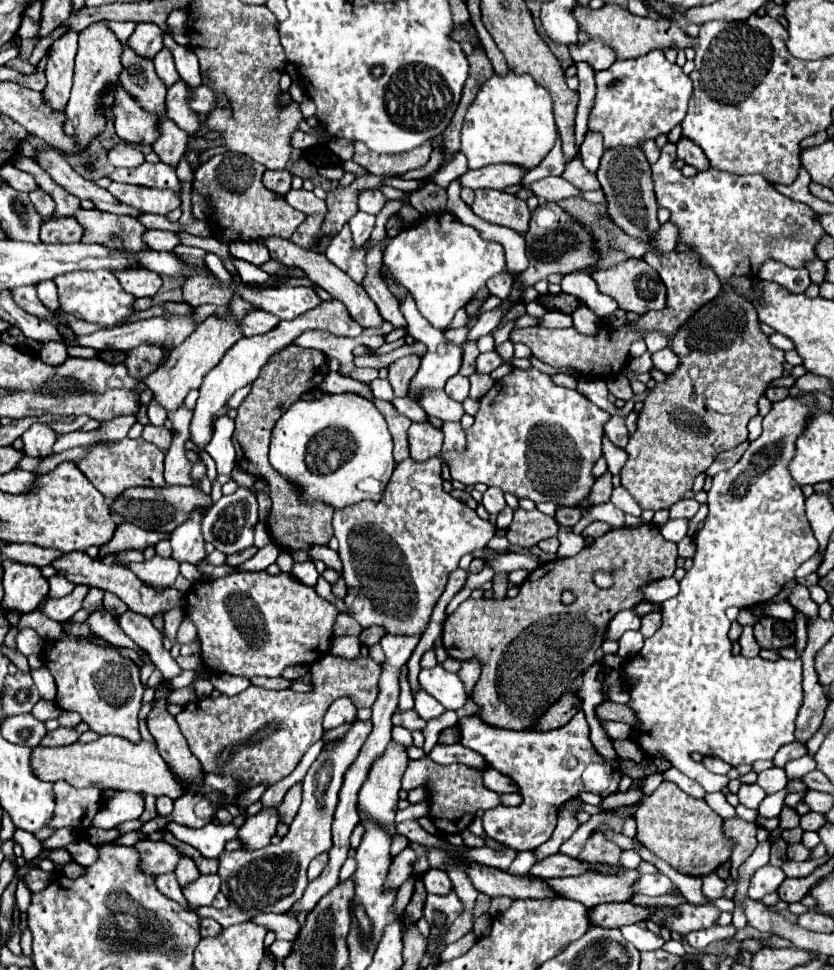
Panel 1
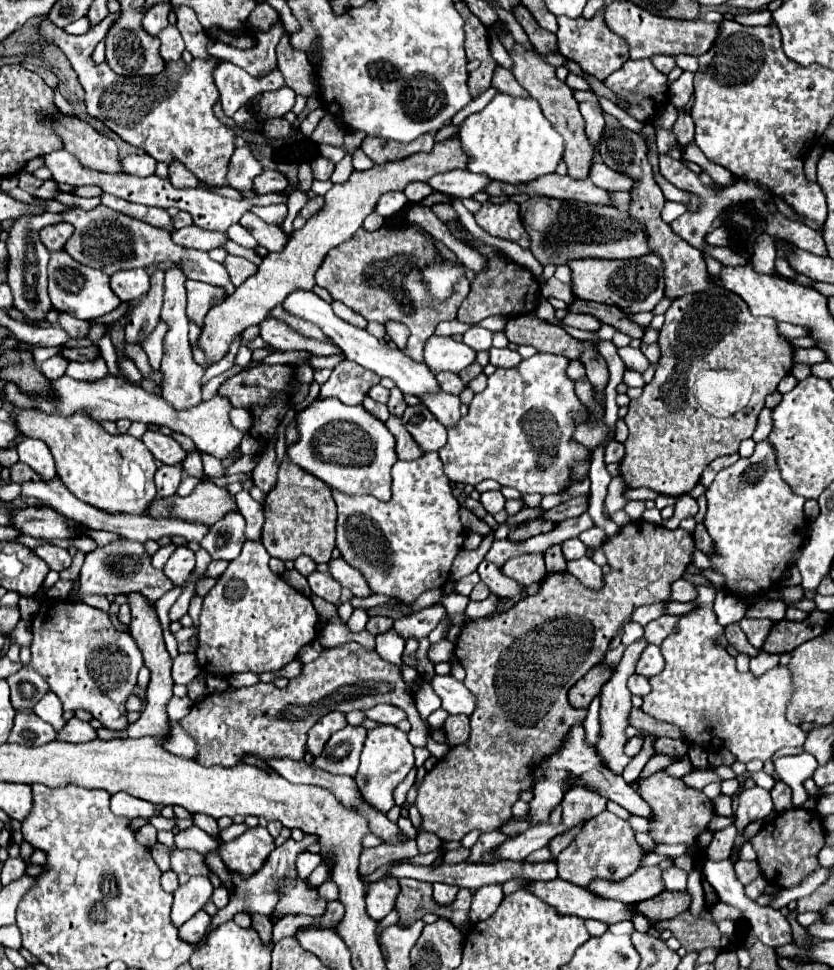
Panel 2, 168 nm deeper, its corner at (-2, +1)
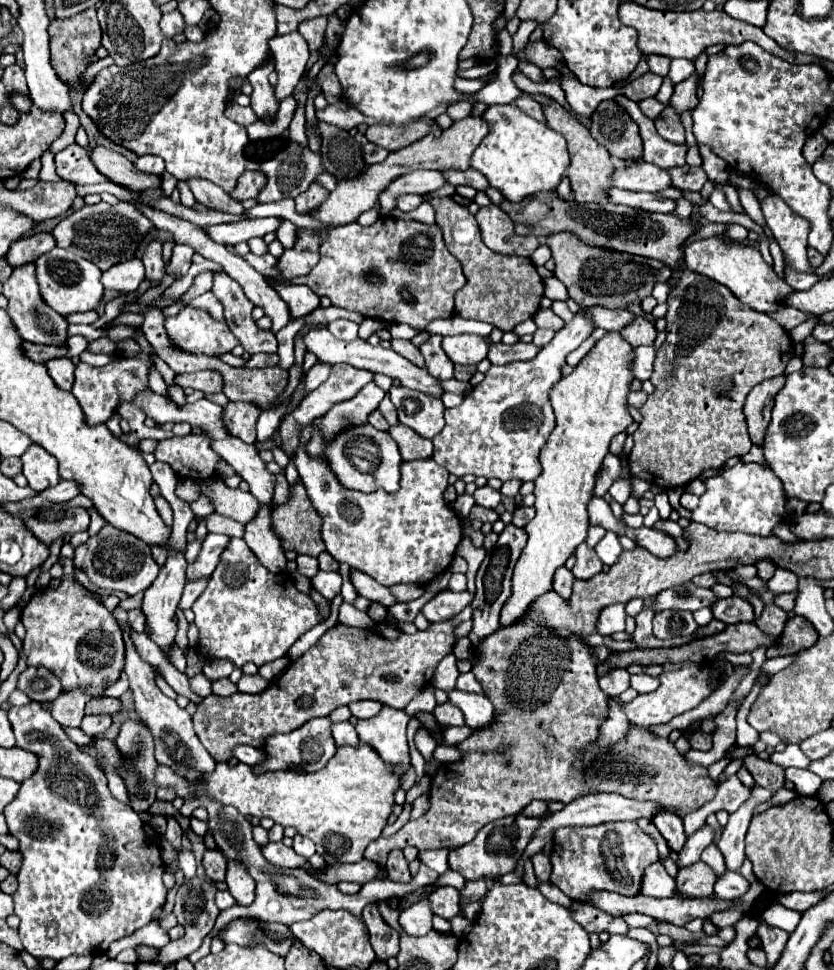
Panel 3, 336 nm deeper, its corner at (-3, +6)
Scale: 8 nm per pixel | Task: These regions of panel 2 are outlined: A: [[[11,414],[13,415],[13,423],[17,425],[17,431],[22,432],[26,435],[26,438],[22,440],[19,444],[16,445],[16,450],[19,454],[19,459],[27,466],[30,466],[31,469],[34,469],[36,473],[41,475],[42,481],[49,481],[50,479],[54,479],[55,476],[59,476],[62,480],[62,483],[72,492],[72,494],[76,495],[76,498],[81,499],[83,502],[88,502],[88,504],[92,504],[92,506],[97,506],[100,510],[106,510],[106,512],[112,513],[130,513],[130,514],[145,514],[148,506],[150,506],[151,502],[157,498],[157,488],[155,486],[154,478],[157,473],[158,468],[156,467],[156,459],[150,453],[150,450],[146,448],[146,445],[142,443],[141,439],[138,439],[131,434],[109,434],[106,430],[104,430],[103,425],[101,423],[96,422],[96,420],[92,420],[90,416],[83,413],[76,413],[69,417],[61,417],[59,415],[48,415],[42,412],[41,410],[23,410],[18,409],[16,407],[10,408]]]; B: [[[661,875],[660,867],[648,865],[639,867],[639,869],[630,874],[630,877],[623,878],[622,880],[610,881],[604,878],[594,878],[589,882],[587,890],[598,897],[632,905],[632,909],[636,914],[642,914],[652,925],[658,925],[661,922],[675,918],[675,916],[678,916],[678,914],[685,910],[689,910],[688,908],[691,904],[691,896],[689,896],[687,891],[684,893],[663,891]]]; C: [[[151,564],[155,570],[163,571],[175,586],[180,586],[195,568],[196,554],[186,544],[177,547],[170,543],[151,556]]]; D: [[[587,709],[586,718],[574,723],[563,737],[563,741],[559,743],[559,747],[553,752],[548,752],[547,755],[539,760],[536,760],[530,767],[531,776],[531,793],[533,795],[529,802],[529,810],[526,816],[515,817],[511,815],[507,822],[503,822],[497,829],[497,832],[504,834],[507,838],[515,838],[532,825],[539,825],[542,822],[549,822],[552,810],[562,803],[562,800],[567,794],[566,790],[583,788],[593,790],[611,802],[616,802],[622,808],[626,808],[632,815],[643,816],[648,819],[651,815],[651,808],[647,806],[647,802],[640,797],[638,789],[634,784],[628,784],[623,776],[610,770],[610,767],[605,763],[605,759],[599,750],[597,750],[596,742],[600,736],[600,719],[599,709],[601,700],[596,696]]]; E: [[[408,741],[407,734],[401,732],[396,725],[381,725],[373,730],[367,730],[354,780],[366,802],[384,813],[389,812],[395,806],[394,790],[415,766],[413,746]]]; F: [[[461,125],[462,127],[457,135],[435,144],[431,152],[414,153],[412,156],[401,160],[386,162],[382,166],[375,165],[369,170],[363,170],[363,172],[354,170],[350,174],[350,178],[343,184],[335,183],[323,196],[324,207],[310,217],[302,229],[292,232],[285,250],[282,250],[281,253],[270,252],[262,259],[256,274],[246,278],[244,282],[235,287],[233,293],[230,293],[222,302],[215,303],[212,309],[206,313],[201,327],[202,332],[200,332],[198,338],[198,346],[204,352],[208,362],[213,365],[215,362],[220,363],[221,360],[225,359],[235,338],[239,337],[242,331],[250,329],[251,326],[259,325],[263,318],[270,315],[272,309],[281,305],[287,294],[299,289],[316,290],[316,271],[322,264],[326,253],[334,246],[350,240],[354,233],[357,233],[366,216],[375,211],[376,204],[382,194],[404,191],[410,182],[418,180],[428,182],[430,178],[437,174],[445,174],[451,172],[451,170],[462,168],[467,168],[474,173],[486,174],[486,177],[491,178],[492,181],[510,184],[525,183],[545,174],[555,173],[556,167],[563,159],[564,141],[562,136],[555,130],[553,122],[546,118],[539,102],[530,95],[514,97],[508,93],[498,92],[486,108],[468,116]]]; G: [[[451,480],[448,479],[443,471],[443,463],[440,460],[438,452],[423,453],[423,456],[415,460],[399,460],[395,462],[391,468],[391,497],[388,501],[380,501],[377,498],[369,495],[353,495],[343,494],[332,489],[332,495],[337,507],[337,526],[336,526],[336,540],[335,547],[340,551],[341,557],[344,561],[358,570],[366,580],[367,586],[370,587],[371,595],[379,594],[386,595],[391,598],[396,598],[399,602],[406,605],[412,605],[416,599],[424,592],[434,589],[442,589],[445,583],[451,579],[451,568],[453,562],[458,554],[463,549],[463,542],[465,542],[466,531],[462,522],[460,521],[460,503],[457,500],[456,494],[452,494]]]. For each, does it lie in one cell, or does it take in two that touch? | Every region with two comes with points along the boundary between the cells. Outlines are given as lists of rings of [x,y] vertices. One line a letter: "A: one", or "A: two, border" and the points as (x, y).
A: two, border (26, 437), (37, 437), (47, 445), (53, 457), (57, 474)
B: two, border (663, 891), (647, 899), (637, 901), (632, 905)
C: two, border (176, 546), (167, 558), (163, 571)
D: two, border (582, 720), (585, 739), (595, 745)
E: one
F: two, border (457, 135), (461, 149), (468, 159), (467, 167)
G: one

